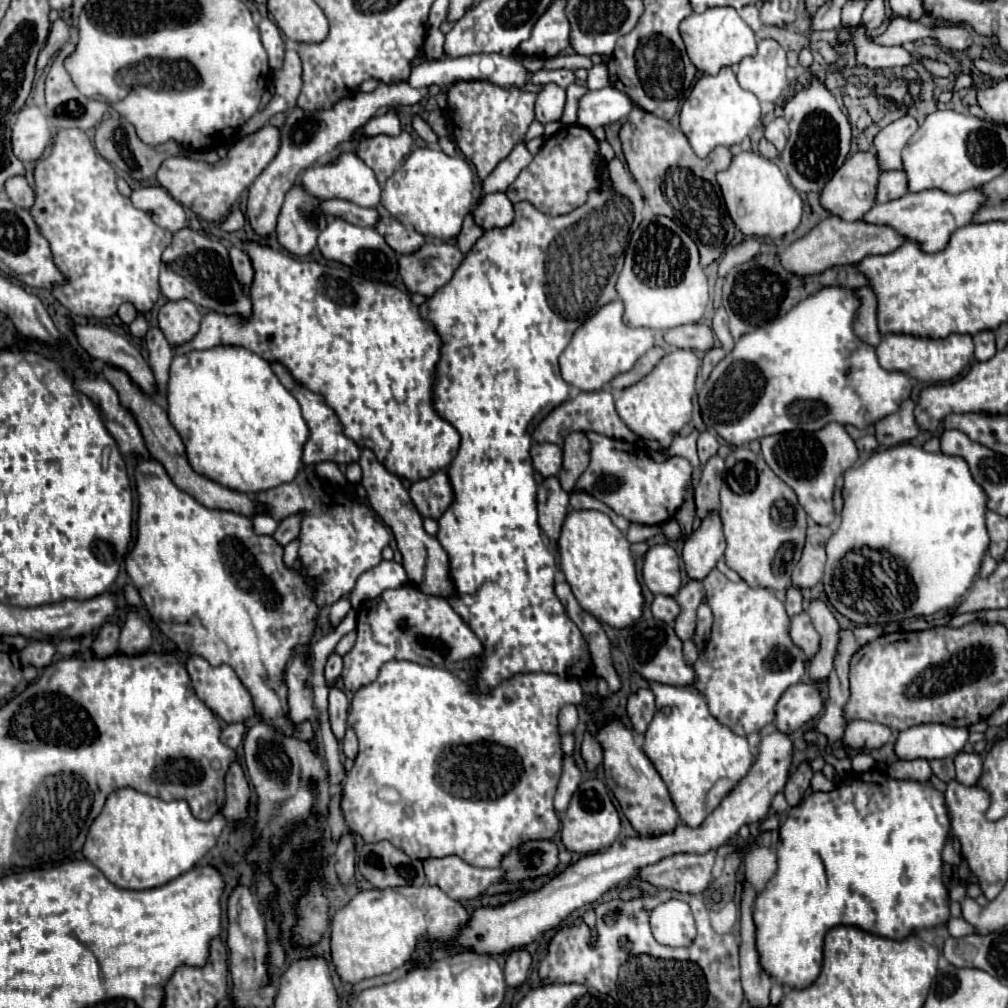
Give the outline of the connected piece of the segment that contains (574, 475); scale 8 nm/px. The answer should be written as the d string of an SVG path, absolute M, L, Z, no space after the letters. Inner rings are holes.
M571 432L563 446L563 468L559 472L559 482L565 492L571 492L577 478L585 472L589 464L589 442L583 432Z

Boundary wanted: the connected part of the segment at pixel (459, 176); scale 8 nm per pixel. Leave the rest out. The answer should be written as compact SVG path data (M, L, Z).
M417 148L385 182L381 204L393 218L413 226L423 236L451 240L461 232L463 218L473 204L473 188L473 170L463 156L453 158L437 148Z

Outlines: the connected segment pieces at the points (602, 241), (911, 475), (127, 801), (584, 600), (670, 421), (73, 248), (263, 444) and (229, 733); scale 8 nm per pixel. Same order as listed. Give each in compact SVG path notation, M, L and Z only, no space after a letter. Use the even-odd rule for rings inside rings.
M617 158L611 160L607 168L613 190L591 192L585 206L571 214L551 218L535 210L529 202L515 204L515 222L503 230L487 230L465 254L463 266L455 270L451 282L419 306L421 318L427 320L443 340L441 358L435 368L433 408L461 434L461 448L449 466L455 502L439 518L437 540L449 554L451 578L457 586L453 608L485 646L477 678L481 692L495 688L517 672L553 672L575 678L593 676L587 644L553 592L557 560L543 544L537 524L537 482L529 456L529 432L553 408L569 400L569 384L561 378L559 356L571 342L573 332L601 306L617 298L613 284L623 268L627 238L641 222L643 194L629 168Z
M911 444L875 452L861 466L847 470L843 500L841 526L827 542L827 564L821 578L829 602L843 616L859 626L875 626L913 616L931 616L941 610L951 610L961 602L989 548L985 526L989 498L973 480L961 456L927 452Z
M119 788L107 796L101 814L91 824L83 856L119 888L155 888L191 870L215 846L223 826L225 820L195 820L185 800L163 802L133 788Z
M571 510L559 538L559 562L581 608L599 622L621 630L641 618L645 598L637 578L635 558L631 556L631 542L607 514L597 510Z
M673 350L661 358L661 362L637 384L623 388L617 394L615 408L623 418L625 426L641 438L657 440L661 446L669 446L675 434L691 422L693 414L693 394L695 394L695 378L699 372L699 358L691 350Z
M79 128L59 130L53 150L35 166L35 192L37 200L31 214L49 240L55 264L67 274L69 284L57 286L53 296L71 312L79 316L111 318L123 302L133 302L139 312L151 310L159 298L159 266L161 254L171 242L171 232L151 222L149 214L137 210L129 198L121 196L115 186L115 172L111 164L95 150L95 144Z
M215 346L177 354L169 370L167 402L169 420L175 430L179 430L187 448L187 458L197 474L237 492L259 494L279 484L293 482L303 470L303 446L309 440L309 428L301 416L299 402L279 382L271 364L255 352L243 346Z
M235 722L235 724L229 724L225 726L221 738L223 738L223 744L231 746L231 748L237 748L243 740L243 734L245 734L245 724L243 722Z

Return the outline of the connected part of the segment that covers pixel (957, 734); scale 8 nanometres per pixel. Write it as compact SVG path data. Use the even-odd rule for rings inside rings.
M919 724L899 734L895 752L903 758L947 758L959 754L969 738L967 728L953 728L945 724Z

